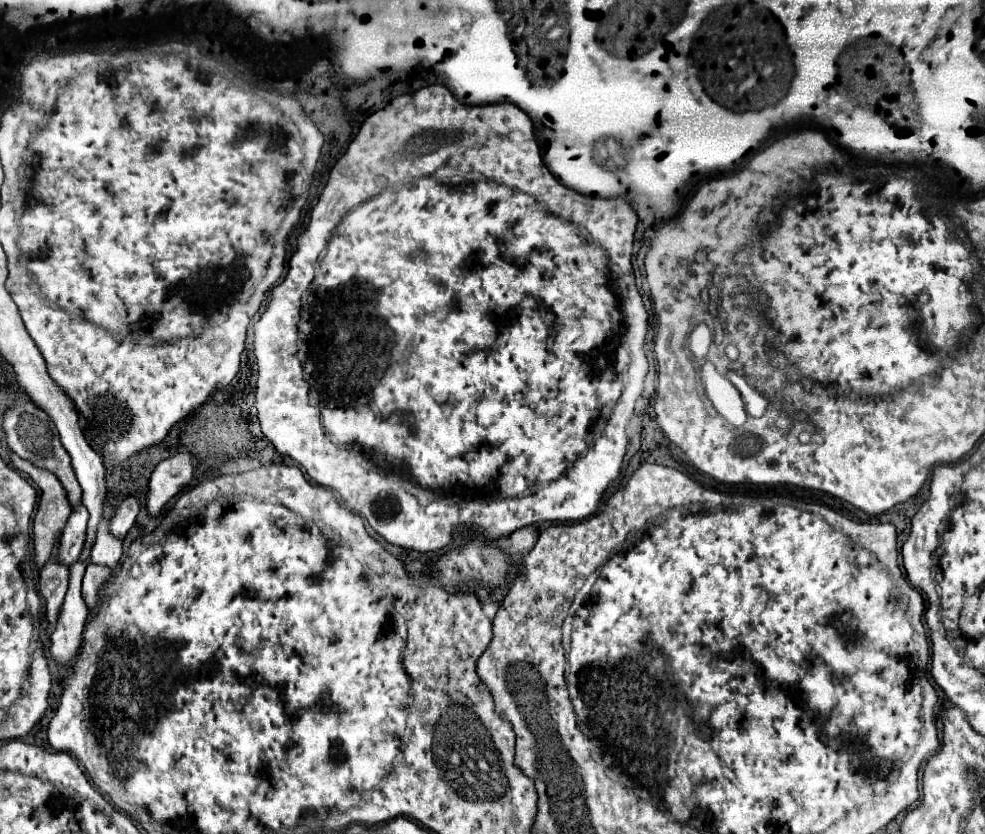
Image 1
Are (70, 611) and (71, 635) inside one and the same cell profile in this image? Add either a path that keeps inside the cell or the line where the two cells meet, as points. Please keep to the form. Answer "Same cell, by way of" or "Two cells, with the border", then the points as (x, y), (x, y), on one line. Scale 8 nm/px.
Same cell, by way of (68, 623)

